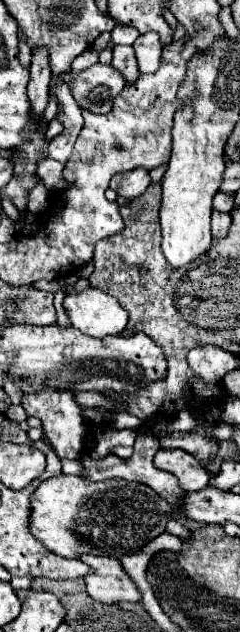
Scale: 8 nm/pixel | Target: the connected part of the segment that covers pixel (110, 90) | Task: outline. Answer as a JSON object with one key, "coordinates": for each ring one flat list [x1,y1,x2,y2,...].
{"coordinates":[[95,63,79,75,65,73,63,81,71,85,77,105,93,113,107,113,113,107,115,97,119,97,127,85,121,71,105,63]]}

